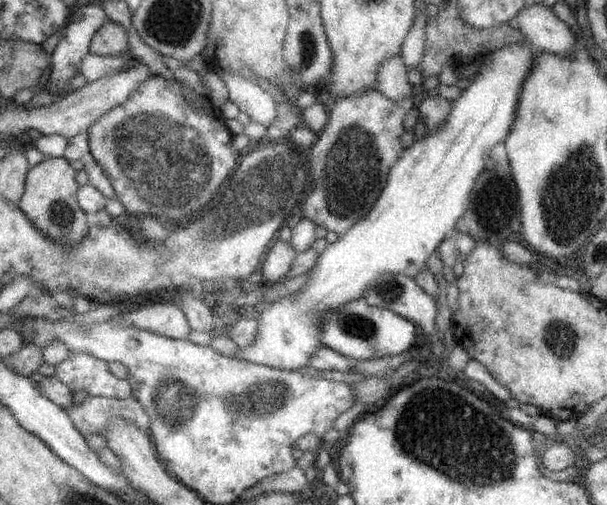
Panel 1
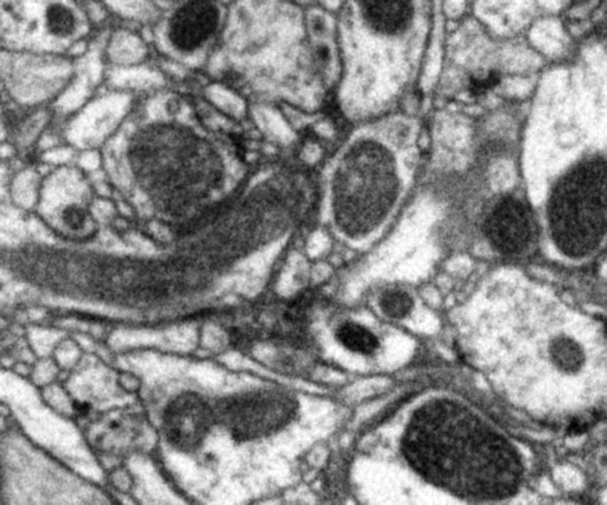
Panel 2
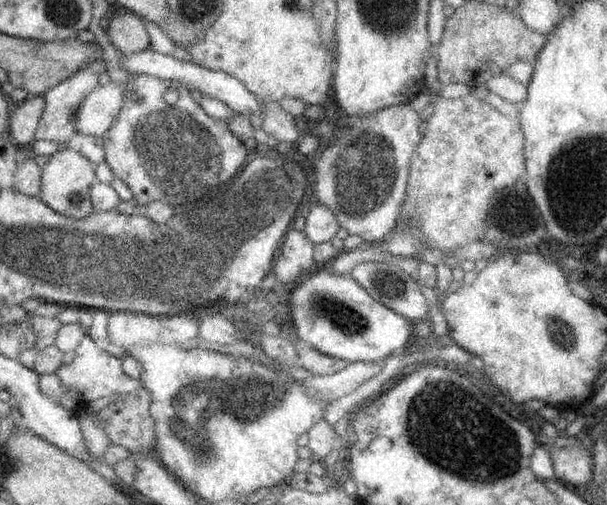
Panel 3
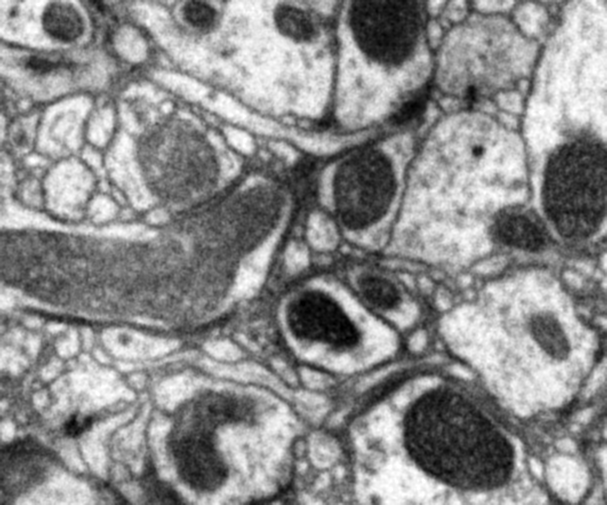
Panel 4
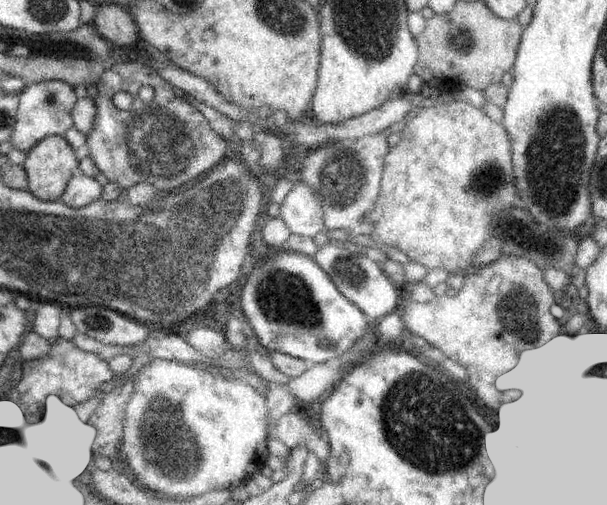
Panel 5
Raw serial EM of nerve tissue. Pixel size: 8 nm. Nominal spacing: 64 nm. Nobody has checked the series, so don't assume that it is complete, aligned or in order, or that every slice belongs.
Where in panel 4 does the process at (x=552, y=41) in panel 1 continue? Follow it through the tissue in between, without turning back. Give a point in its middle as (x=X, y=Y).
(x=533, y=21)

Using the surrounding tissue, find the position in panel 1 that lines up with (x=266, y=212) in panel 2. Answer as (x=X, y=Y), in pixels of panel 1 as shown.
(x=254, y=197)

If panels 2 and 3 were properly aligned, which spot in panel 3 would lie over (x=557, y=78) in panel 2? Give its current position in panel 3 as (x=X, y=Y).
(x=557, y=64)

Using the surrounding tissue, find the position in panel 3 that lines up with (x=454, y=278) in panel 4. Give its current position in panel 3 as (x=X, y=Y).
(x=455, y=264)

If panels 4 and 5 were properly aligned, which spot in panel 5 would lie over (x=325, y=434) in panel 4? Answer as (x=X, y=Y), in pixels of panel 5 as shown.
(x=300, y=421)

